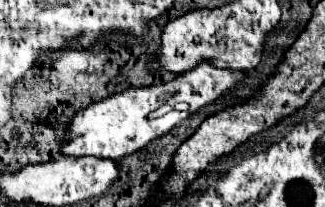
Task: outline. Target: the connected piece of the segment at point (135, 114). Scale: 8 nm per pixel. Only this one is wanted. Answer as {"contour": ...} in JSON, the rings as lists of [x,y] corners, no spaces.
{"contour":[[[201,62],[167,84],[127,88],[125,92],[113,94],[81,110],[65,134],[61,152],[67,156],[99,156],[119,160],[141,150],[147,142],[167,134],[199,108],[213,104],[223,92],[237,88],[245,78],[247,72],[243,70],[217,68],[213,62]]]}

